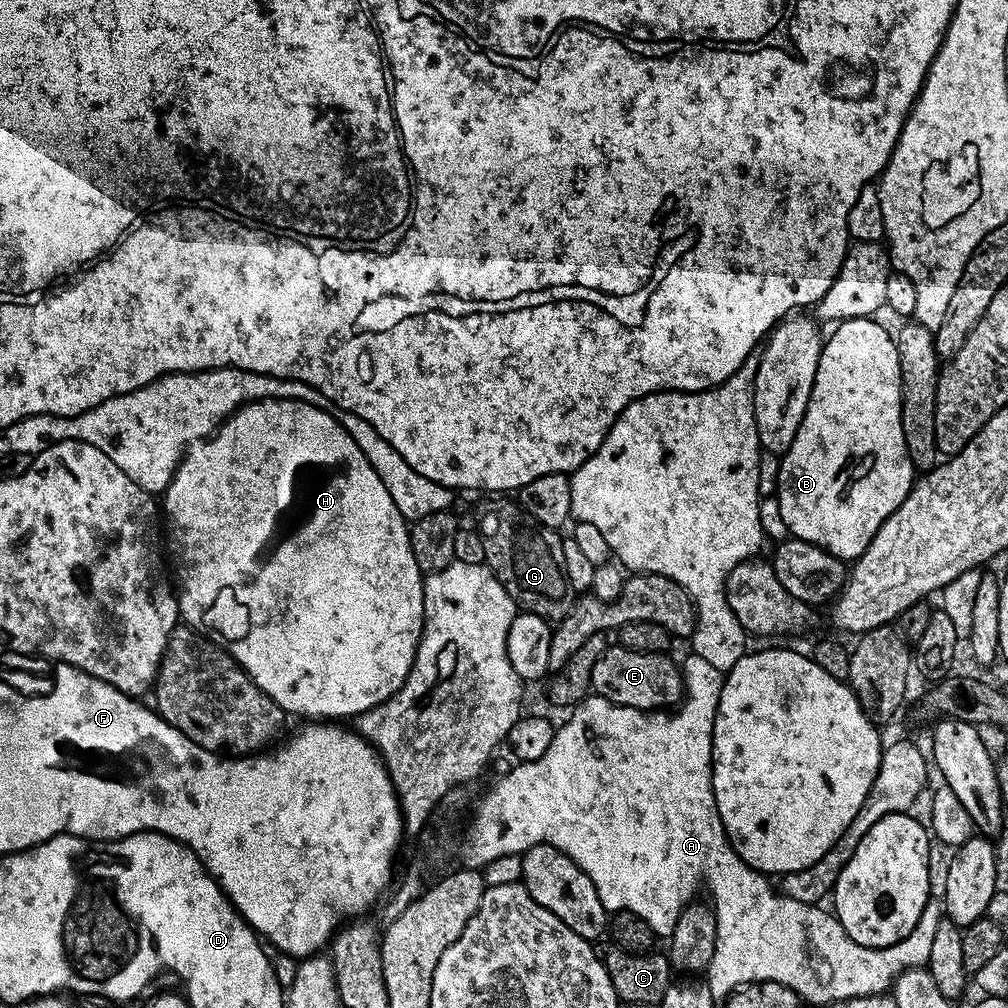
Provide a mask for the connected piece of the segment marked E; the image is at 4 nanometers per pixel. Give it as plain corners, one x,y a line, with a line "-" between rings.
619,646
605,647
602,658
598,658
598,662
594,662
592,692
618,706
640,708
643,712
664,710
669,706
679,705
684,695
684,678
681,665
677,661
675,664
670,657
671,655
668,654
638,654
634,650
626,650

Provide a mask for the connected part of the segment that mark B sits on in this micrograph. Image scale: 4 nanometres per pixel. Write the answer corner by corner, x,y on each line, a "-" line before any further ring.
859,316
853,320
841,320
835,325
836,328
832,333
827,333
826,339
823,341
820,349
820,357
818,358
818,370
814,374
814,386
810,390
810,402
806,406
806,414
802,418
802,426
798,426
798,434
794,434
794,442
790,442
790,446
779,457
778,463
780,469
778,470
778,478
776,479
776,501
778,502
778,510
782,510
782,522
786,522
789,533
795,539
805,540
811,544
817,544
819,548
824,548
832,556
837,556
839,560
845,562
854,562
866,550
866,546
870,546
870,542
874,538
874,534
878,534
878,526
882,526
882,522
886,522
886,518
890,514
894,514
894,510
898,510
898,506
902,506
902,502
908,497
908,491
912,488
914,483
914,469
911,460
908,457
906,450
906,438
902,434
902,406
900,405
900,367
898,366
898,350
896,349
896,341
891,331
887,332
882,325
879,324
879,319
869,318
866,316

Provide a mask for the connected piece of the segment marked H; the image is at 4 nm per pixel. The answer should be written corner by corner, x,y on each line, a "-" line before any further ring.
307,399
302,400
254,400
251,404
244,404
236,409
207,440
198,440
195,444
188,446
187,452
180,460
180,465
176,468
176,473
172,475
172,480
162,493
162,512
168,515
168,520
172,523
172,540
176,543
176,552
180,555
180,564
184,567
184,589
179,589
178,603
180,606
180,616
187,627
192,628
195,632
201,632
208,639
213,640
220,645
225,652
232,657
248,672
248,677
254,681
269,696
278,702
278,706
286,714
292,712
300,718
344,718
340,716
349,716
355,718
362,712
368,712
374,706
386,702
401,686
406,682
406,678
412,669
412,663
416,657
416,651
420,645
420,635
424,629
424,576
421,573
418,562
414,562
414,550
410,546
409,521
405,520
404,515
394,506
394,498
390,498
390,490
378,478
374,466
362,454
360,447
354,442
354,438
347,430
344,429
343,423
331,416
333,413
327,407
315,408
314,405
308,404

